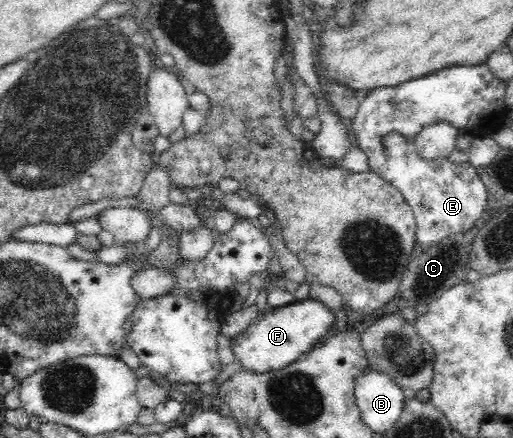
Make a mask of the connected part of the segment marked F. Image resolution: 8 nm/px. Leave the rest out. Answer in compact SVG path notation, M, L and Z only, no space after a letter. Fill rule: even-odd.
M311 297L294 301L285 307L268 308L268 311L258 316L248 329L231 338L235 359L240 361L243 369L256 373L282 369L306 355L310 349L314 349L317 341L324 341L333 334L336 319L336 313L324 302Z

